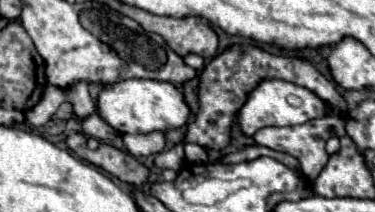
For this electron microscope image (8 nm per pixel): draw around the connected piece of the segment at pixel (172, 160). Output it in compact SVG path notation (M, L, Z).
M174 145L172 149L164 151L164 153L158 153L154 163L160 167L160 169L174 169L174 171L180 171L180 167L184 165L184 149L180 145Z

